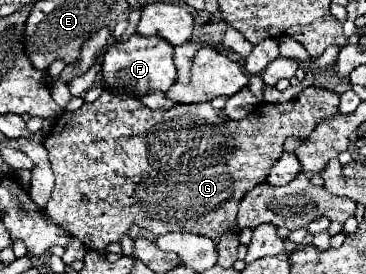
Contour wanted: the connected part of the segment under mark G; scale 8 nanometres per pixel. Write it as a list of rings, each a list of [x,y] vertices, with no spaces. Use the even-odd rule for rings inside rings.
[[[307,87],[289,103],[261,103],[257,113],[249,113],[241,121],[231,121],[221,109],[213,109],[209,103],[179,103],[169,111],[151,111],[136,97],[119,97],[104,91],[97,101],[57,117],[51,133],[43,141],[55,173],[55,187],[45,211],[89,251],[101,255],[109,243],[119,243],[133,225],[145,227],[153,235],[189,231],[219,241],[225,233],[235,231],[239,201],[251,187],[267,181],[271,167],[283,153],[285,139],[307,137],[323,119],[337,115],[337,107],[337,93]]]

